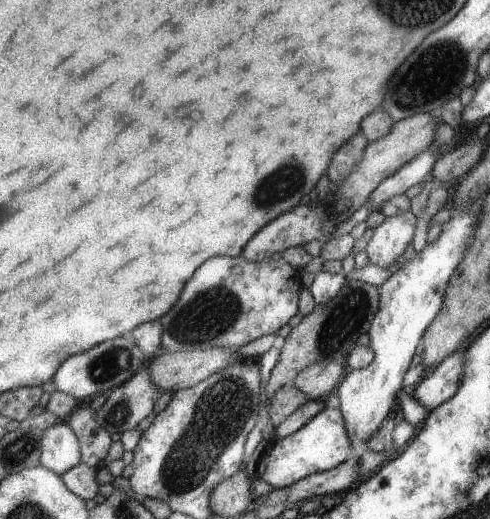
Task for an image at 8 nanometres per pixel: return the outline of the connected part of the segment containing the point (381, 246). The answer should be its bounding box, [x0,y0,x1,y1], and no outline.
[366,210,417,269]

